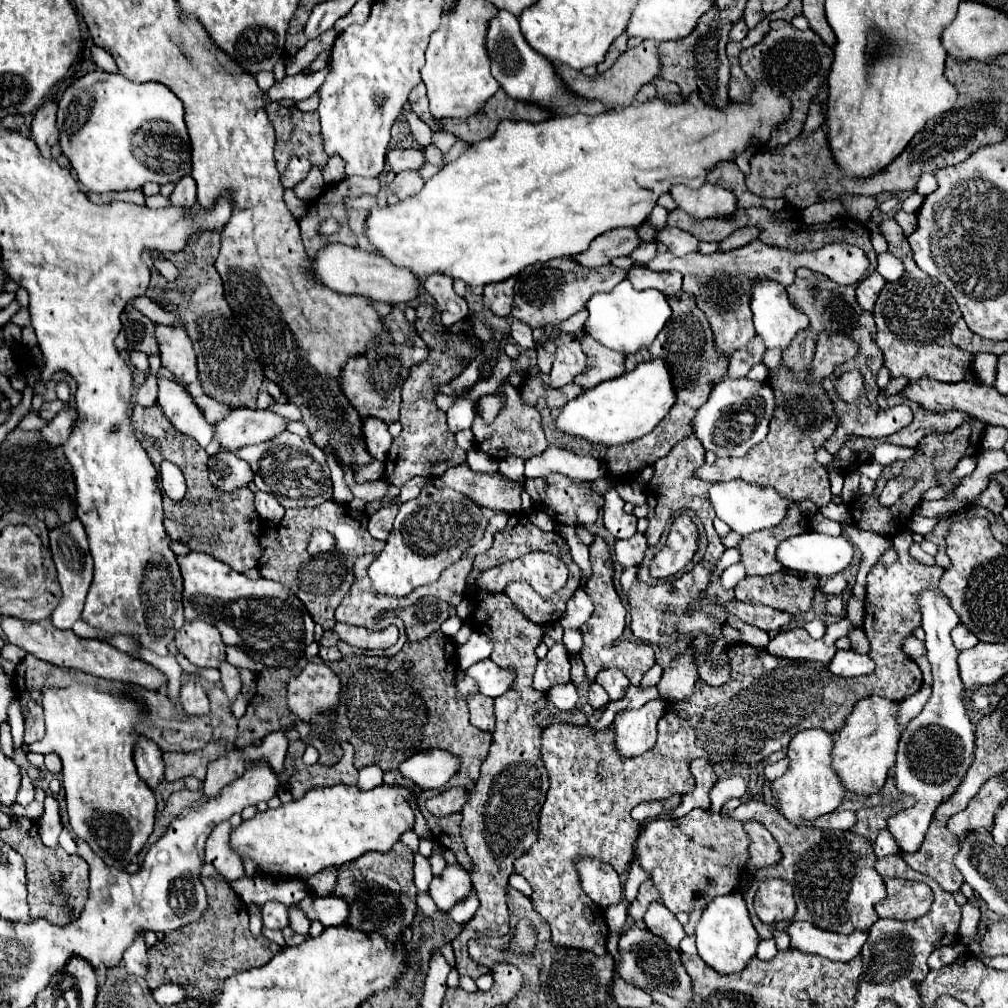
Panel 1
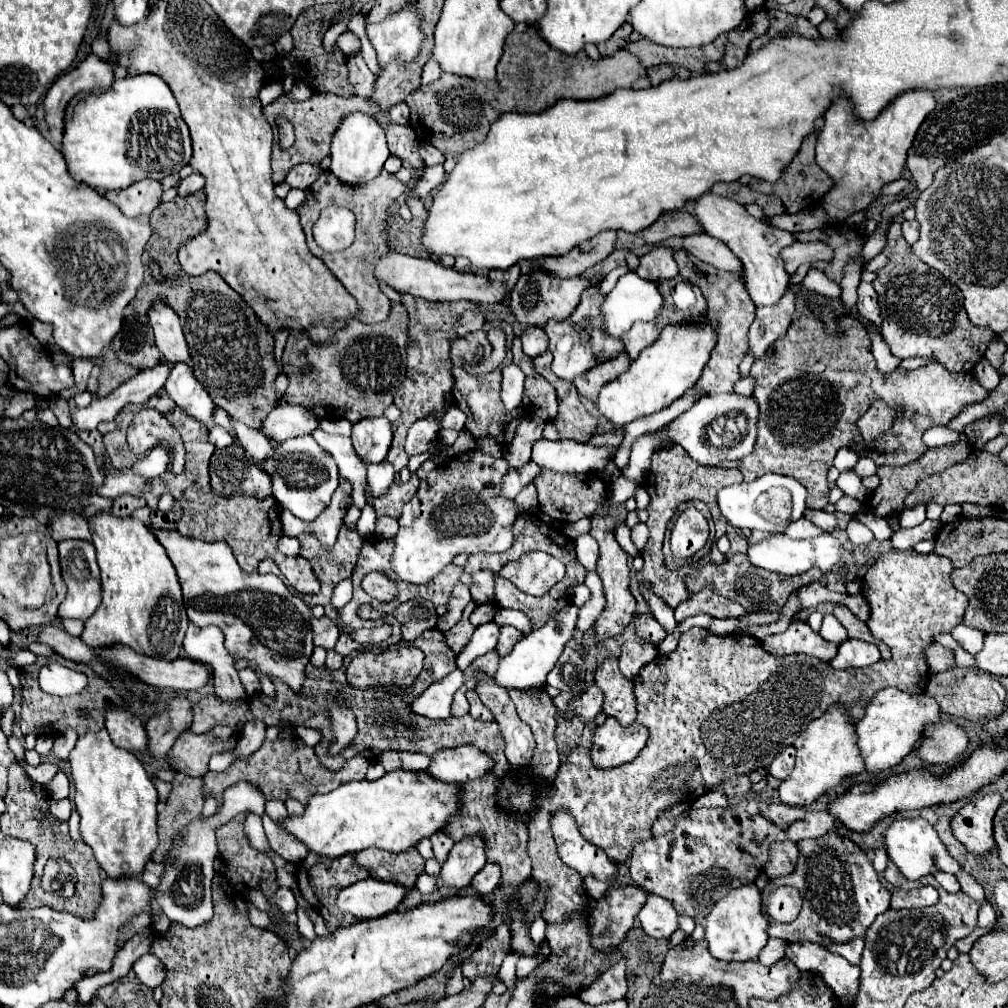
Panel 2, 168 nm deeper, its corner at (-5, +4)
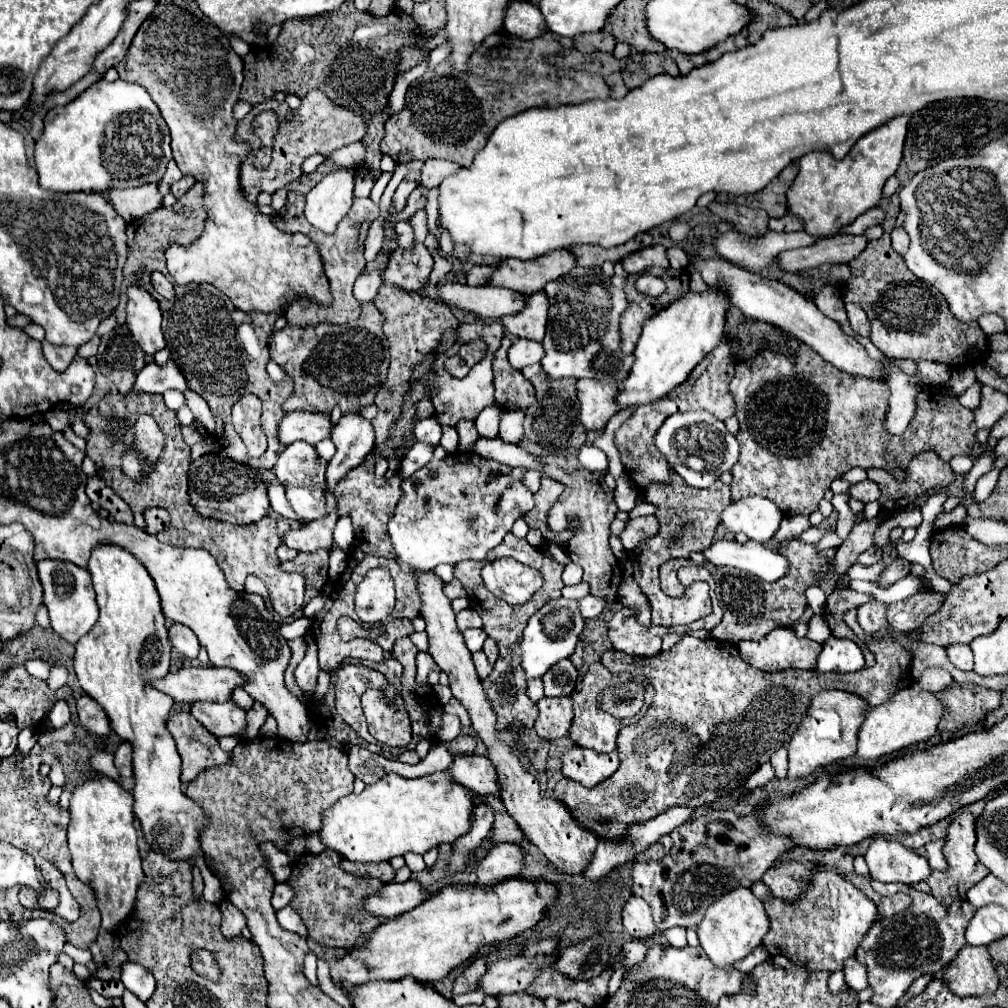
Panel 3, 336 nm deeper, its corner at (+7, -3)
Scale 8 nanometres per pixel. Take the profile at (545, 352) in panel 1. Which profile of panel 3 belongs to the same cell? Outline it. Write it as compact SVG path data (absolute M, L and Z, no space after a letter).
M540 364L526 366L522 374L536 388L538 412L536 410L526 412L526 418L524 418L526 434L520 446L540 456L546 462L546 474L566 486L560 500L550 508L547 524L554 532L560 532L562 528L570 528L574 520L580 521L580 526L574 528L574 536L569 541L568 554L573 562L582 566L582 580L590 584L590 594L606 600L608 610L612 610L618 600L618 586L622 580L622 571L616 556L610 550L608 536L610 536L610 524L618 508L612 500L612 490L604 484L604 474L598 474L598 472L592 474L578 466L578 452L586 442L586 428L584 424L580 424L580 418L578 418L580 404L576 400L576 386L574 386L576 380L570 378L570 384L554 382L542 370Z

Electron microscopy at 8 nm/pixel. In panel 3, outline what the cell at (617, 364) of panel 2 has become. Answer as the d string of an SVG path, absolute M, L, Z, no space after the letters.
M578 380L578 402L580 420L588 430L602 430L608 418L616 412L614 396L618 392L618 382L598 382L598 380Z

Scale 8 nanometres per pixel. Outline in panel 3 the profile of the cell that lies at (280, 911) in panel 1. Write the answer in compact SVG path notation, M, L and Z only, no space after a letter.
M284 882L284 884L276 884L276 888L274 888L274 896L272 896L272 906L274 906L274 910L280 910L280 908L284 908L284 906L288 906L288 902L292 900L292 888Z

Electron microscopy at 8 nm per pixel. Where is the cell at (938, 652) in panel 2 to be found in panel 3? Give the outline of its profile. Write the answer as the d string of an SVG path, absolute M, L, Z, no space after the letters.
M926 668L926 670L920 674L920 680L918 680L916 684L918 684L922 690L938 692L938 690L946 688L950 682L952 682L950 672L942 670L942 668Z

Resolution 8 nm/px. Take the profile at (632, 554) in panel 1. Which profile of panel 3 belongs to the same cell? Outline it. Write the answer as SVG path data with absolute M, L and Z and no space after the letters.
M640 516L634 520L628 520L624 532L620 534L620 540L628 552L632 552L642 540L654 536L658 530L658 520L654 516Z

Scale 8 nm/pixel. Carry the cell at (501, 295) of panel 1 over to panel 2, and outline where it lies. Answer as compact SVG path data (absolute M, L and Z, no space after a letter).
M514 265L514 267L506 269L506 271L490 271L488 273L488 279L492 279L492 281L498 281L500 279L500 281L504 281L508 285L508 289L512 289L514 283L516 283L516 279L518 279L518 275L520 275L518 265Z

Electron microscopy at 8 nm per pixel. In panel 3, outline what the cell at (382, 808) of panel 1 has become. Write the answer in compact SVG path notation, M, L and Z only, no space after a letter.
M446 772L424 778L402 778L386 774L382 780L364 788L362 794L348 794L322 812L318 836L322 844L340 856L356 862L382 862L408 852L424 854L442 842L452 844L470 828L474 794L452 784Z

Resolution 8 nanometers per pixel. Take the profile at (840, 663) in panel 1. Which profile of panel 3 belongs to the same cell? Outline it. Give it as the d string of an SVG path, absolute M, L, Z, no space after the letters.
M830 636L818 656L818 672L858 672L864 668L864 654L852 640Z

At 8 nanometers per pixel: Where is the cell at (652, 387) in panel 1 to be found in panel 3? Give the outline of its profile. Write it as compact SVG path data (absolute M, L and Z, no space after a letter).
M710 288L704 294L688 292L674 302L670 302L662 312L652 316L642 330L642 336L634 350L634 364L624 380L622 388L616 394L618 408L638 408L642 404L652 404L684 384L690 372L700 364L700 360L712 352L726 330L726 310L728 310L728 296L718 290Z

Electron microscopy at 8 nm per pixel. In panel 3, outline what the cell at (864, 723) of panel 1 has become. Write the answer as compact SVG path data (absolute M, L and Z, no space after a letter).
M918 684L904 688L904 690L896 692L892 698L888 698L884 704L868 710L864 722L858 730L856 756L862 760L878 760L882 756L888 756L888 754L908 748L912 744L924 742L934 736L940 716L942 716L942 704L932 692L922 690Z

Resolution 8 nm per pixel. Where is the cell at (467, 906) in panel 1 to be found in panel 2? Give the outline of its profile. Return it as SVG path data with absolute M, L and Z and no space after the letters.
M486 863L472 879L472 887L480 897L486 897L492 889L498 887L498 883L500 883L500 865L496 863Z

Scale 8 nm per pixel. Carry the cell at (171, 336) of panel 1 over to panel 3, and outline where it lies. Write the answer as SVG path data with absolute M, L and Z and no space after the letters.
M132 286L128 288L128 328L146 356L154 356L156 352L166 348L166 340L162 336L162 314L156 298L152 298L144 288Z

